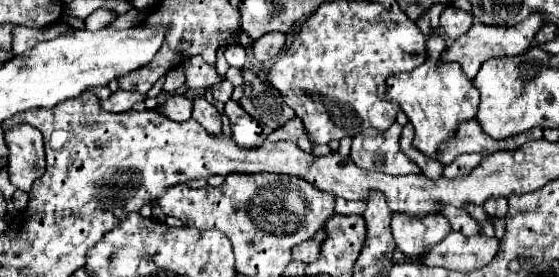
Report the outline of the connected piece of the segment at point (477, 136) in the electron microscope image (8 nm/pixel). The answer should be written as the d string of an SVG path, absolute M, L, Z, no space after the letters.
M477 120L465 122L463 130L459 130L459 138L455 138L455 142L451 142L451 146L447 146L447 150L443 150L443 158L439 158L445 166L455 160L459 154L465 152L481 152L483 156L489 156L497 150L513 150L519 148L525 142L531 140L539 140L543 138L543 130L535 128L535 130L527 130L527 134L519 134L515 138L505 138L505 140L493 140L487 134L483 134L481 126Z

